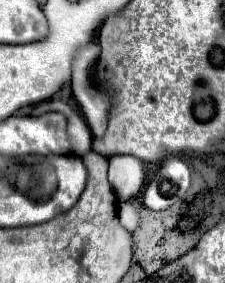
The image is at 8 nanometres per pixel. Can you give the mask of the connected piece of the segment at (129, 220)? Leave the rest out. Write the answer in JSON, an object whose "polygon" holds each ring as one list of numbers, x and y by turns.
{"polygon":[[122,204,120,210,118,210,118,218,120,218,120,224,128,232,136,230,136,226,138,226,138,210,136,210,134,204]]}

